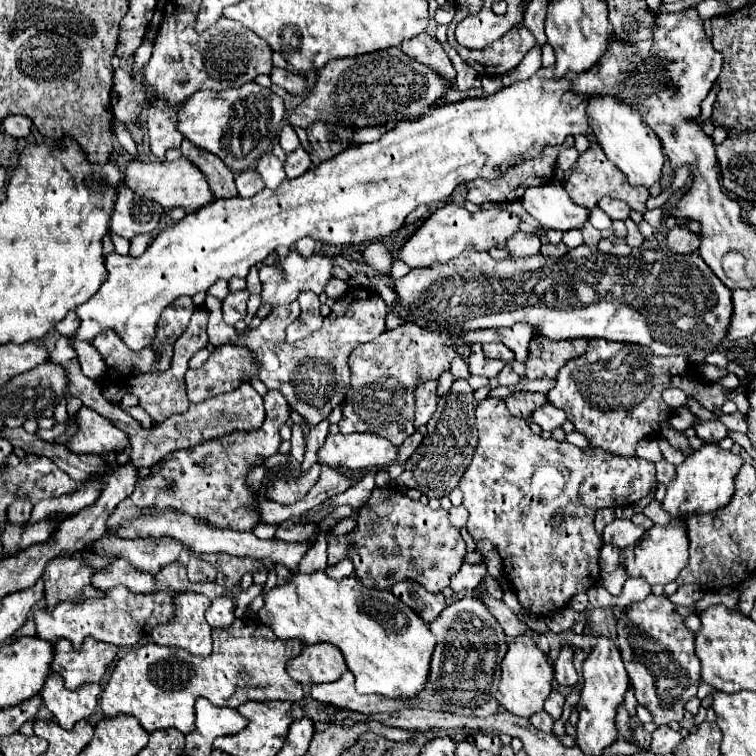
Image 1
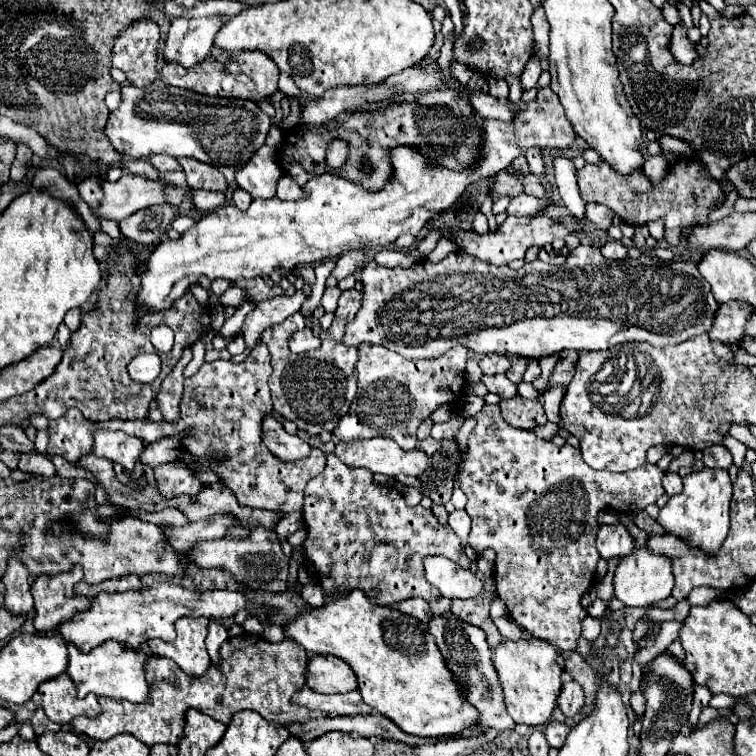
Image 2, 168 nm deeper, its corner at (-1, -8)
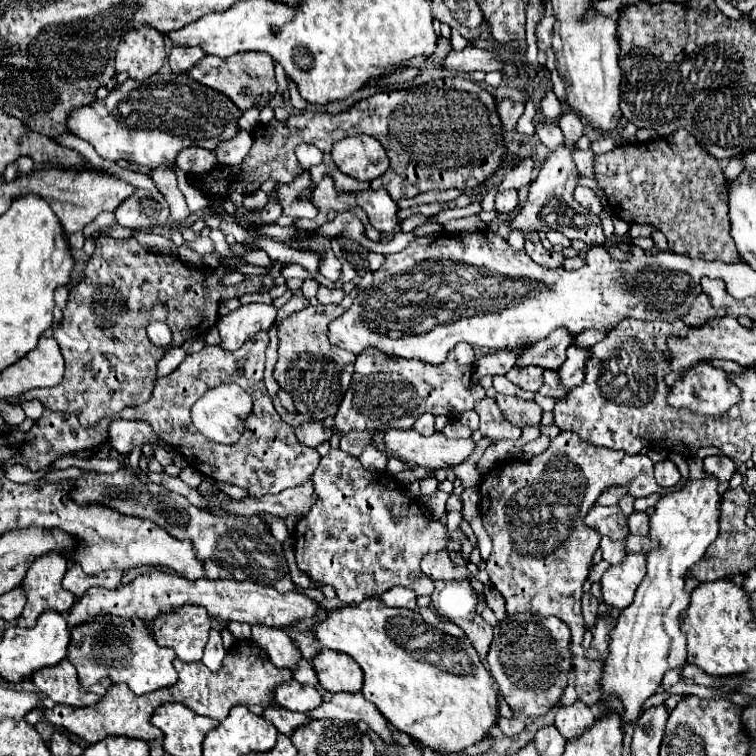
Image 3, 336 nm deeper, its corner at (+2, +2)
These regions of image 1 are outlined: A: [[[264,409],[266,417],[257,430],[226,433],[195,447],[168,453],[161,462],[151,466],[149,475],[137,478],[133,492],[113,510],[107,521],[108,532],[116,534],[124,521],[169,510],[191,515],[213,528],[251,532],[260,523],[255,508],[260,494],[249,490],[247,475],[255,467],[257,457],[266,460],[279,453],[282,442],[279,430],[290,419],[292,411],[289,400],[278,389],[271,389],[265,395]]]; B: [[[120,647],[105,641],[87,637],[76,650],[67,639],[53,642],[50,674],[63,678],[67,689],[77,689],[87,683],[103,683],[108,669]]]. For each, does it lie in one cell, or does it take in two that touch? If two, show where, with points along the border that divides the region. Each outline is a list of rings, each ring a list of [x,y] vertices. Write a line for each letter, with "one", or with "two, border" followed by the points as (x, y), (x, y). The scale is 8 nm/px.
A: one
B: one

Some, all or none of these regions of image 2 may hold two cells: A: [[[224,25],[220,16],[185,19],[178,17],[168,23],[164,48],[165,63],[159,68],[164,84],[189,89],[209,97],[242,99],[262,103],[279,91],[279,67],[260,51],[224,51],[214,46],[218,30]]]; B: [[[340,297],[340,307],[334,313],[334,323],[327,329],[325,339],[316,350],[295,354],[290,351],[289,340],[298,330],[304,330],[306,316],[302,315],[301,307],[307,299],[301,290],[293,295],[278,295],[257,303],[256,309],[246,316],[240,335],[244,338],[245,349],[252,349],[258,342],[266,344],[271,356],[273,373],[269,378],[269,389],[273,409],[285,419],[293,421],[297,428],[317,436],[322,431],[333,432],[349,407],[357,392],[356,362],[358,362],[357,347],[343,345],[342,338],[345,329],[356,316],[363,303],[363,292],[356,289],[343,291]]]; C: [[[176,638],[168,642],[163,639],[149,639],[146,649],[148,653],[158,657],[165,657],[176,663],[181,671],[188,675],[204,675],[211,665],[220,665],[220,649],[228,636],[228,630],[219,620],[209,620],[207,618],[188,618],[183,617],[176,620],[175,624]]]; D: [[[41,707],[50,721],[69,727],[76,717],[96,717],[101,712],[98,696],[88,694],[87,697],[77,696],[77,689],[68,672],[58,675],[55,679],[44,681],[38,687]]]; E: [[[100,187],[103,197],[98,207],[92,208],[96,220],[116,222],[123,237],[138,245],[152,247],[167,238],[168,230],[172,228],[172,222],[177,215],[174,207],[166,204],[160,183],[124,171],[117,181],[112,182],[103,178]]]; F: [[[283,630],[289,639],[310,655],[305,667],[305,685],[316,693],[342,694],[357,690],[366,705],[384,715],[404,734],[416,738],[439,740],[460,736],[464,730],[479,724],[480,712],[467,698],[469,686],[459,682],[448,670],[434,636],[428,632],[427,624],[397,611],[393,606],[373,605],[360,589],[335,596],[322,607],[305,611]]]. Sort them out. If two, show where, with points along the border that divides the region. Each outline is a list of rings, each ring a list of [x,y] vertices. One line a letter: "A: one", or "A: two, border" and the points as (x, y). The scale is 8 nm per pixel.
A: two, border (213, 45), (200, 62), (187, 68), (176, 62), (166, 62)
B: two, border (300, 311), (293, 312), (282, 322), (269, 326), (262, 332), (260, 341)
C: two, border (210, 620), (204, 644), (211, 663)
D: one
E: two, border (165, 204), (155, 204), (140, 208), (127, 217), (122, 218), (119, 223)
F: two, border (310, 655), (313, 653), (329, 653), (341, 658), (355, 675), (357, 689)

